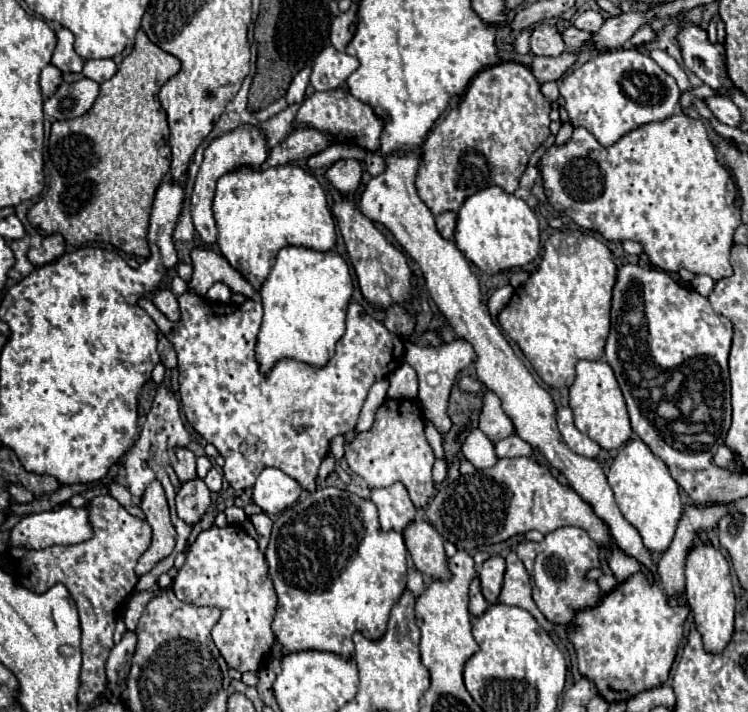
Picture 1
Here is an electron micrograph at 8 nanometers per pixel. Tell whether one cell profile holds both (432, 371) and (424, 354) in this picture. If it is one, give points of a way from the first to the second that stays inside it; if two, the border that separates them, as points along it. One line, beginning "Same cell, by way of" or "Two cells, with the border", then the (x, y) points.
Same cell, by way of (429, 367)

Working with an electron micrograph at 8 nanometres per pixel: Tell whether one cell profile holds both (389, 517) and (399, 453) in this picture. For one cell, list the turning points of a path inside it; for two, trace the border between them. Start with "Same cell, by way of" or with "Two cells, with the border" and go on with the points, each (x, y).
Two cells, with the border (372, 489), (388, 487), (396, 482), (402, 482), (406, 486), (414, 506), (419, 509)

